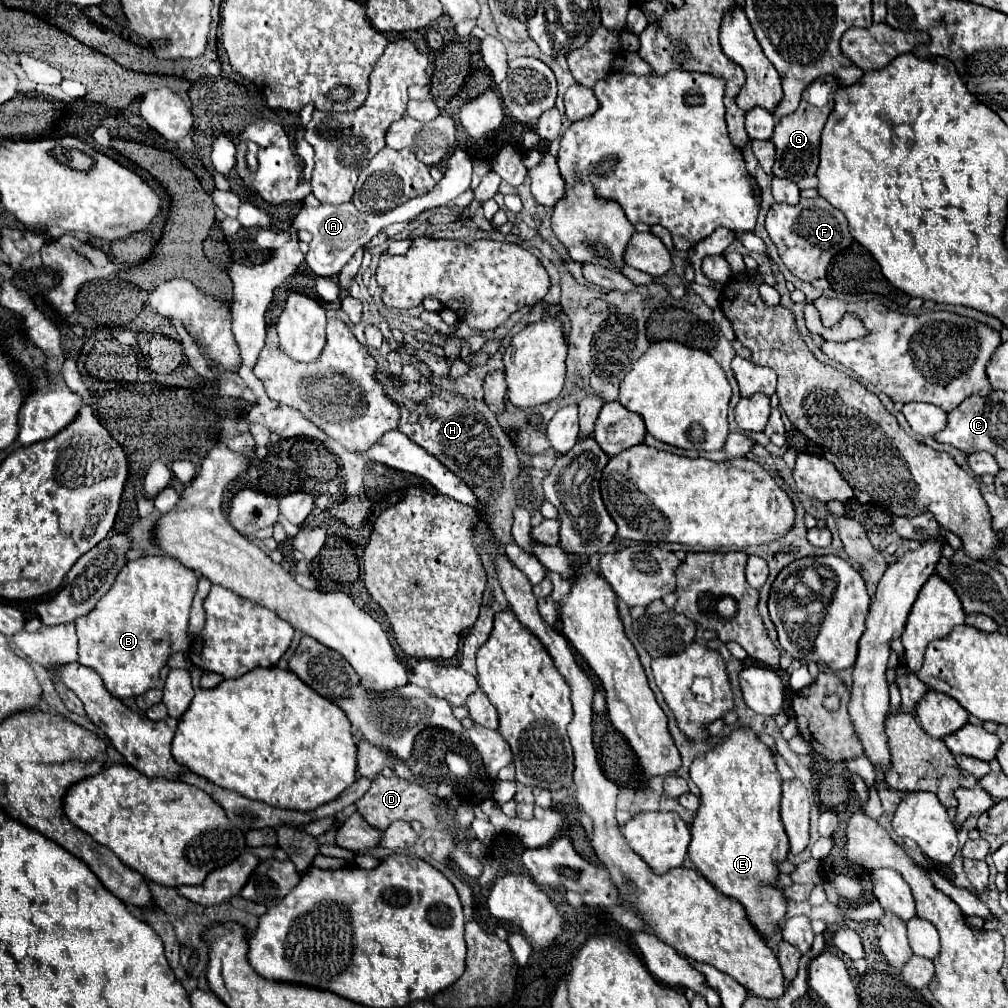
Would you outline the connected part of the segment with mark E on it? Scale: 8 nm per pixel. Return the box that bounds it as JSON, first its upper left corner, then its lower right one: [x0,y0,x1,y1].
[689,726,789,936]

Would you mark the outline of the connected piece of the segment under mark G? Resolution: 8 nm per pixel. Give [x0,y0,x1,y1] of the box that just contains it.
[773,76,837,180]

